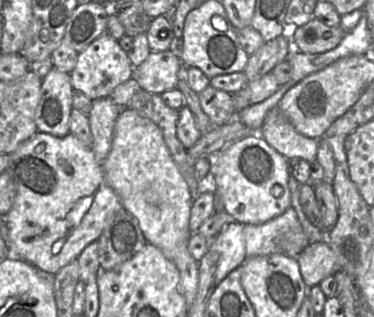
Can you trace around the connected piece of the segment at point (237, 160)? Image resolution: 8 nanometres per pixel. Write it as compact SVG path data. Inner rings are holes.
M260 135L237 140L215 156L208 156L213 182L211 191L230 217L241 224L262 224L291 206L288 185L290 161L272 148Z

